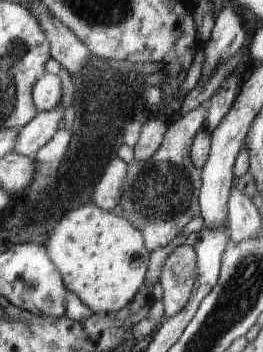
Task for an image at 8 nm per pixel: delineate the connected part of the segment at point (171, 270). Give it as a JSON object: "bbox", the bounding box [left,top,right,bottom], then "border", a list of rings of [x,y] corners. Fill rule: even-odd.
{"bbox":[159,245,197,319],"border":[[[182,245],[174,248],[164,264],[159,281],[164,289],[162,304],[165,316],[167,319],[176,317],[186,307],[192,295],[193,285],[197,282],[197,259],[193,246]]]}

